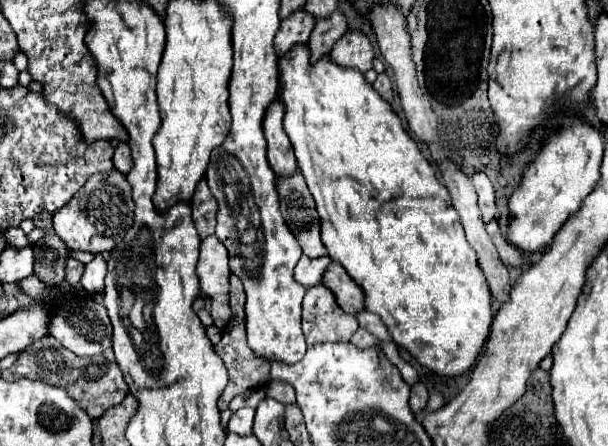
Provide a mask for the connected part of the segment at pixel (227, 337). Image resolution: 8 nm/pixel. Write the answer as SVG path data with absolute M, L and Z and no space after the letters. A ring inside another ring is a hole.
M231 275L231 289L229 289L229 307L231 307L231 319L223 331L223 337L221 337L221 343L217 343L213 349L215 353L223 359L227 371L229 371L229 383L223 391L223 395L219 397L219 409L227 409L231 399L239 393L245 393L247 389L253 389L253 387L261 387L269 381L269 363L267 359L263 357L255 357L255 351L247 345L247 333L245 333L245 311L243 311L243 305L245 305L245 293L243 293L243 283L239 277Z

